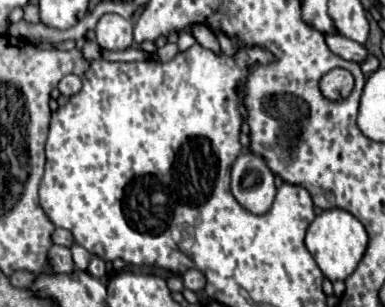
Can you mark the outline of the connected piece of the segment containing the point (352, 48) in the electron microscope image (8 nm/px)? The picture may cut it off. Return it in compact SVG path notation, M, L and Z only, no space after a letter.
M324 32L324 42L326 46L340 58L346 58L346 60L352 60L352 62L360 62L366 58L366 48L364 46L358 46L354 40L348 40L348 38L342 38L340 34L326 34Z

